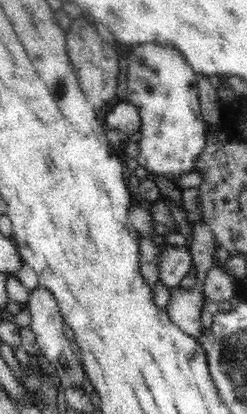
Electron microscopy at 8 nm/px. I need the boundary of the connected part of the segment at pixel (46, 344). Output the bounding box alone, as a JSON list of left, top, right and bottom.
[28,284,86,390]

